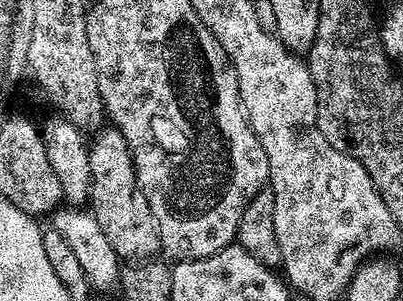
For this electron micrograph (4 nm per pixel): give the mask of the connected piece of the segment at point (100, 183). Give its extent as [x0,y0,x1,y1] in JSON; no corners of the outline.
[89,127,161,258]

